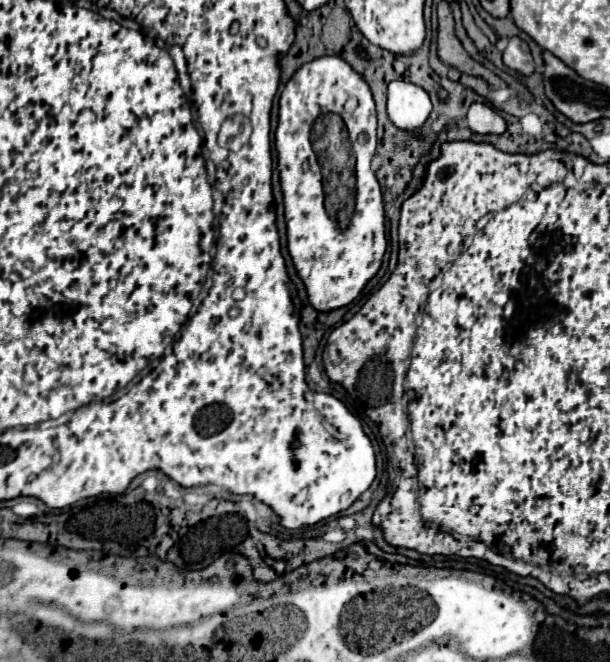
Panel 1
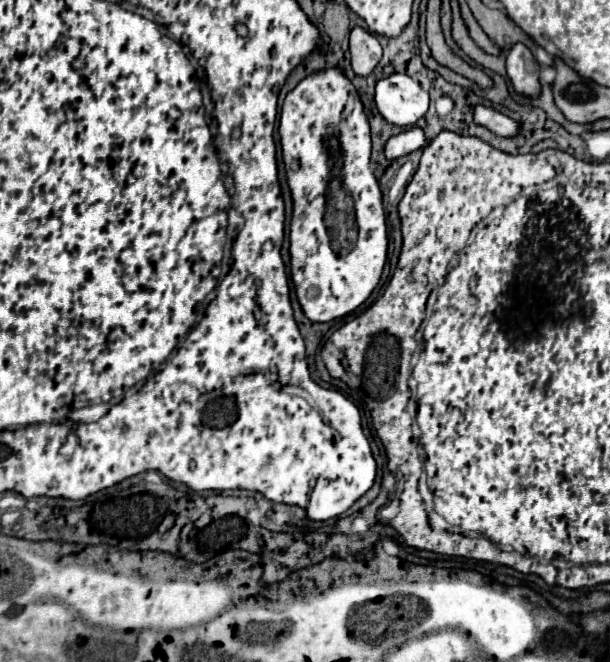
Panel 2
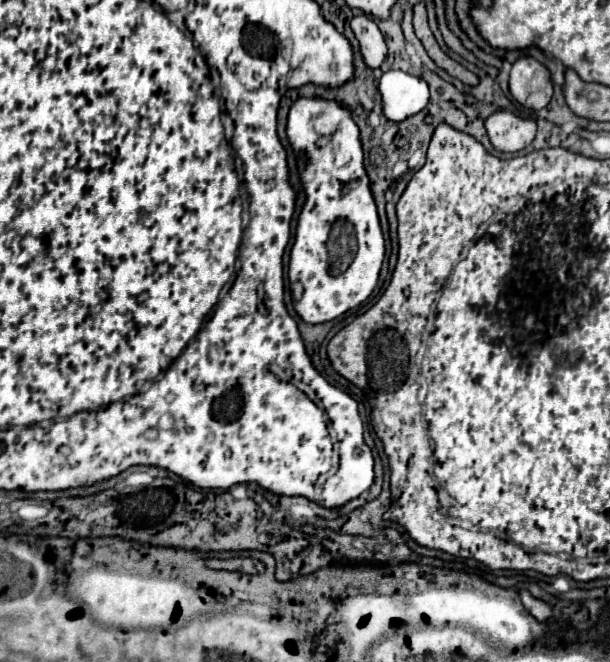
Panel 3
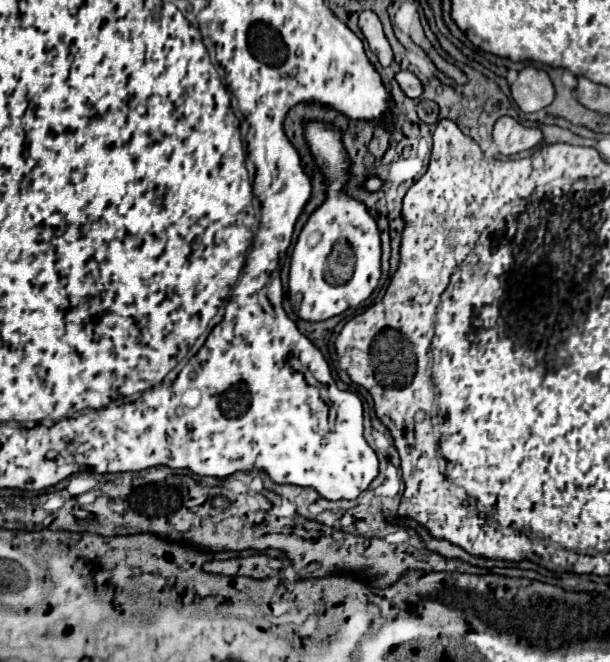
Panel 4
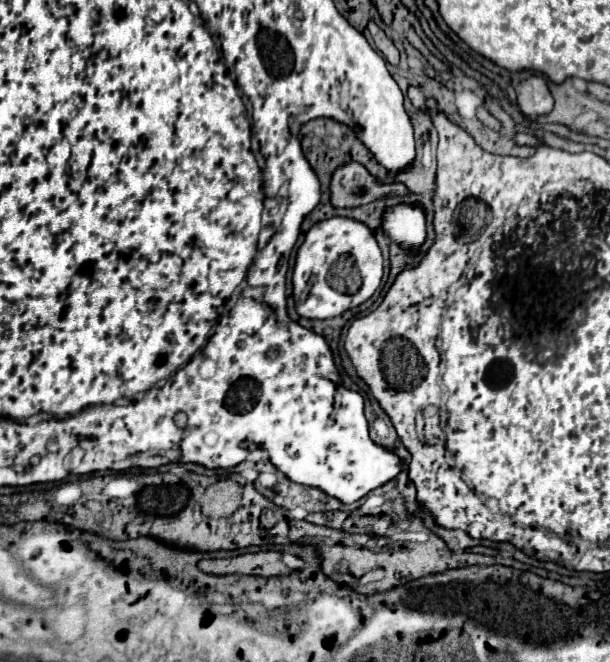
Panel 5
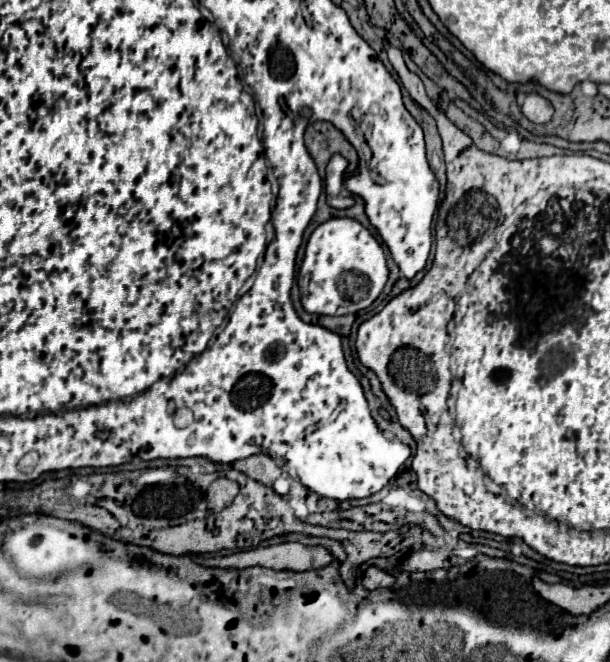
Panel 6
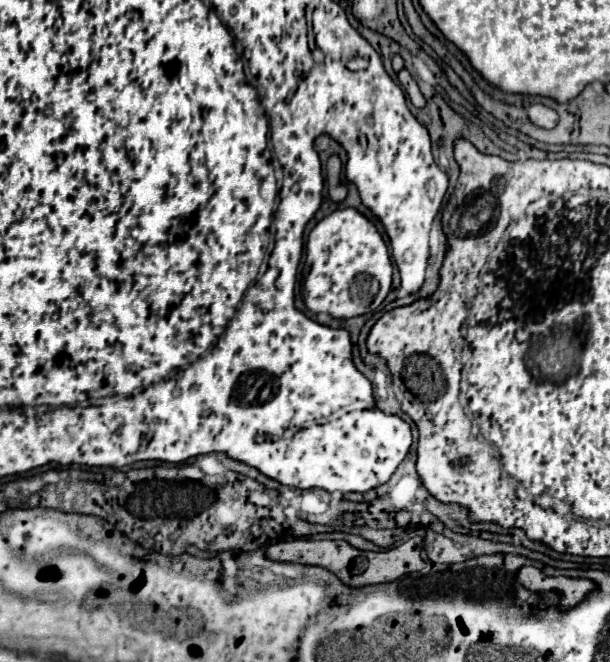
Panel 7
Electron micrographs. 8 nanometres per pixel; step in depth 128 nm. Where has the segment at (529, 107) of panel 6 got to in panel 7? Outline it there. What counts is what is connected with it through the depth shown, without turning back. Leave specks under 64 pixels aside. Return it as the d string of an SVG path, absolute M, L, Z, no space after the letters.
M532 104L528 108L528 118L540 128L554 128L558 122L558 114L544 104Z

